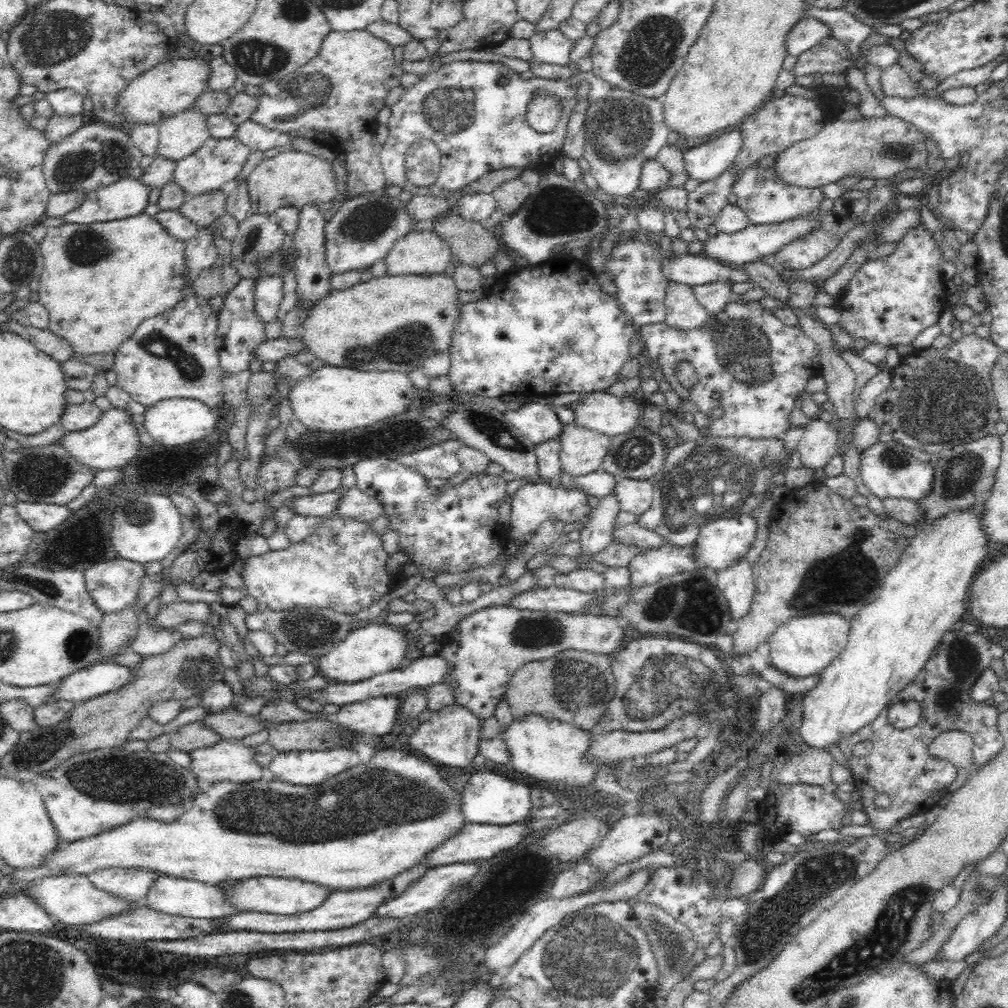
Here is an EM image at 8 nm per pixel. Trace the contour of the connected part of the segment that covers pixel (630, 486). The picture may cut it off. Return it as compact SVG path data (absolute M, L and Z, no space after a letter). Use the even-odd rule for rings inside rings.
M621 477L613 490L619 500L621 510L635 514L636 517L648 510L652 504L654 485L651 479L638 480Z

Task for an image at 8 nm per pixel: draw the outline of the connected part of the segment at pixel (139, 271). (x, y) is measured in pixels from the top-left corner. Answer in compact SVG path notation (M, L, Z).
M145 213L110 222L96 222L92 224L65 223L56 227L48 227L47 233L39 245L43 254L44 269L40 276L40 287L37 293L39 294L39 303L46 308L49 314L47 329L56 336L67 340L70 346L72 346L72 350L78 352L78 354L106 355L116 352L116 349L134 334L136 327L143 320L174 308L174 305L184 298L181 292L184 290L184 286L188 284L184 258L185 241L170 236L170 233L166 232L166 229L158 223L158 220L152 216L147 216Z

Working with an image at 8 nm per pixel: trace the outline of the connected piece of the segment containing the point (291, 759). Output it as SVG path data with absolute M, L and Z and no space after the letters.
M355 748L333 749L277 753L267 768L274 779L295 785L314 786L361 764Z

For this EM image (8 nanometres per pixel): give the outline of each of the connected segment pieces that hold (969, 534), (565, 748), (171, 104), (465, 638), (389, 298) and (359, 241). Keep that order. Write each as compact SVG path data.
M978 502L974 506L968 506L966 510L956 510L956 512L950 512L950 514L944 514L932 522L926 522L922 526L918 527L914 538L912 538L910 544L904 549L904 552L900 555L899 561L888 571L888 574L883 578L883 585L874 602L869 602L866 606L863 606L854 618L849 620L850 631L848 636L848 643L841 654L830 662L824 670L819 674L820 682L816 684L816 688L812 688L810 692L806 692L804 700L802 700L802 720L800 727L797 730L800 736L802 746L811 748L824 748L829 749L830 746L834 746L840 740L840 738L848 738L851 734L854 734L864 728L867 724L870 724L873 720L879 717L882 710L887 709L889 705L894 701L898 693L900 693L922 670L922 667L932 657L934 650L938 647L940 640L943 638L946 632L950 631L952 625L957 620L962 619L964 610L967 608L967 592L968 586L970 586L970 580L976 576L978 568L990 560L986 551L986 544L990 541L981 529L981 514L983 513L983 503Z
M524 715L519 719L513 719L499 736L510 752L510 761L515 771L538 780L568 784L583 794L586 794L595 781L595 774L604 770L604 766L608 766L606 763L586 759L591 741L589 731L556 719L546 719L540 715Z
M174 57L158 63L132 79L117 98L127 122L158 123L190 108L207 88L210 67L206 59Z
M509 603L475 610L458 622L458 638L448 638L439 655L451 665L444 684L455 691L456 704L470 710L481 721L494 714L504 698L506 684L526 662L544 662L566 650L589 654L612 654L622 650L630 636L624 636L622 622L614 615L594 613L570 614L520 610Z
M446 274L431 276L385 275L360 282L348 290L334 290L322 300L314 303L300 325L299 336L305 348L315 358L328 365L353 368L361 371L393 370L408 373L422 368L423 362L436 351L448 351L451 332L459 321L458 287L454 278Z
M382 191L356 195L356 198L337 205L338 212L324 228L325 261L332 273L369 269L380 258L385 258L393 242L412 231L418 222L408 215L406 204L407 200L399 200L397 196L389 198Z

